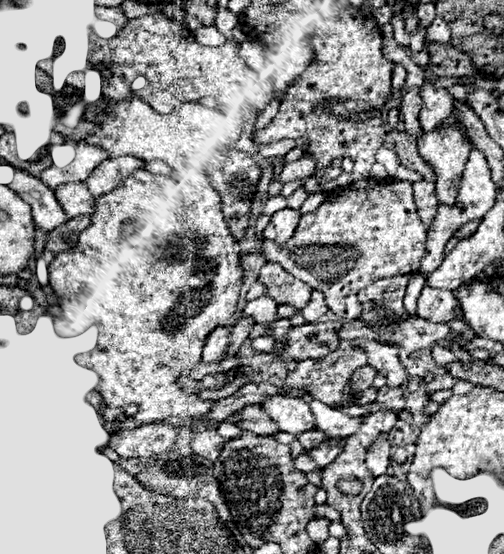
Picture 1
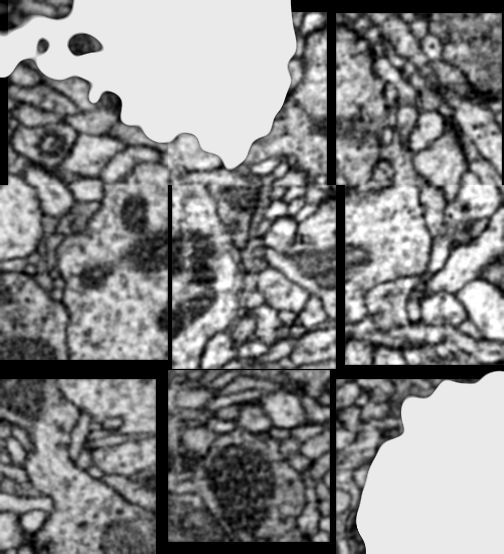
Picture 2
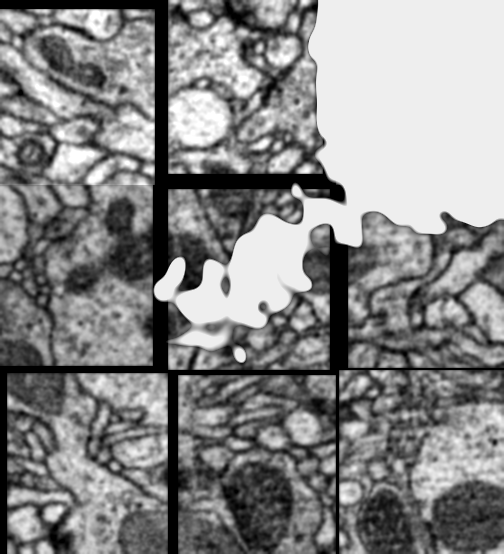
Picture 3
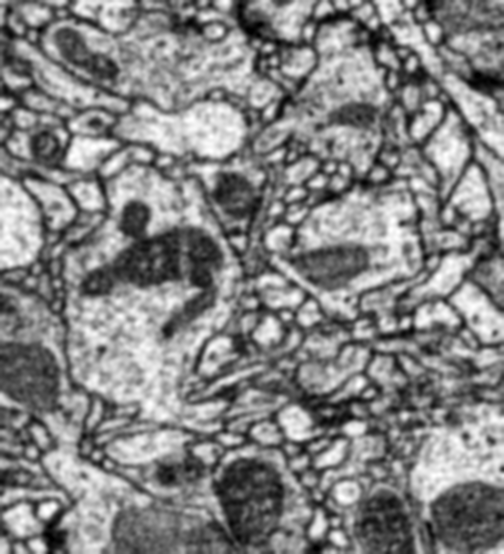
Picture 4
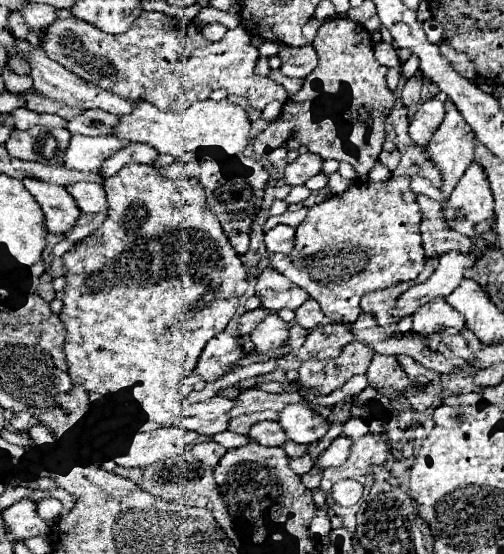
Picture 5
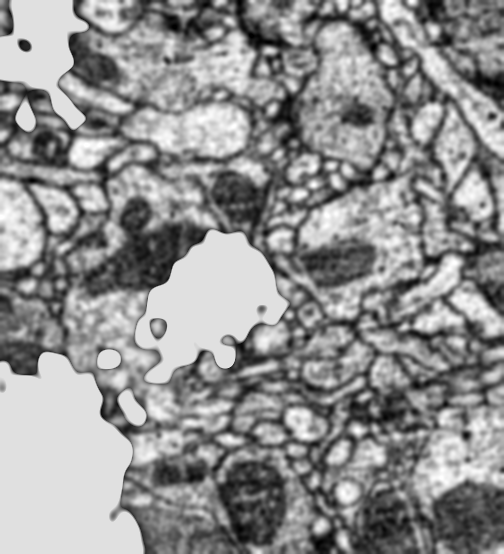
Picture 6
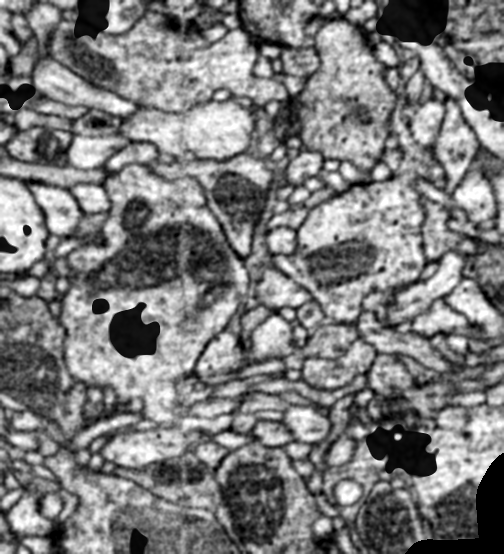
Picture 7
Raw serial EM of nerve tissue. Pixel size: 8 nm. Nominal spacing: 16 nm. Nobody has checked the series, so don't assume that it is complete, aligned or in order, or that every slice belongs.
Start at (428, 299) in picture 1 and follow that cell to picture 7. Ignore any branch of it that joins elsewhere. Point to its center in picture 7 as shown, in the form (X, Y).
(440, 320)

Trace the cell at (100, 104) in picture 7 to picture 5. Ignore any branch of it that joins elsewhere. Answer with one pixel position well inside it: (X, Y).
(50, 78)

